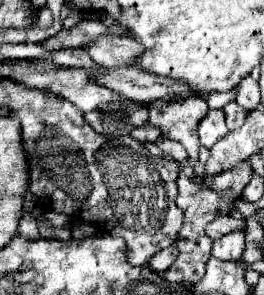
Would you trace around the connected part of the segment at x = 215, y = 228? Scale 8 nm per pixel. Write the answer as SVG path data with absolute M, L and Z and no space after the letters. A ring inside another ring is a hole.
M219 216L219 220L211 222L207 226L207 232L209 232L209 238L217 240L221 236L225 236L227 232L235 232L235 230L243 230L245 232L245 220L237 220L233 216Z

